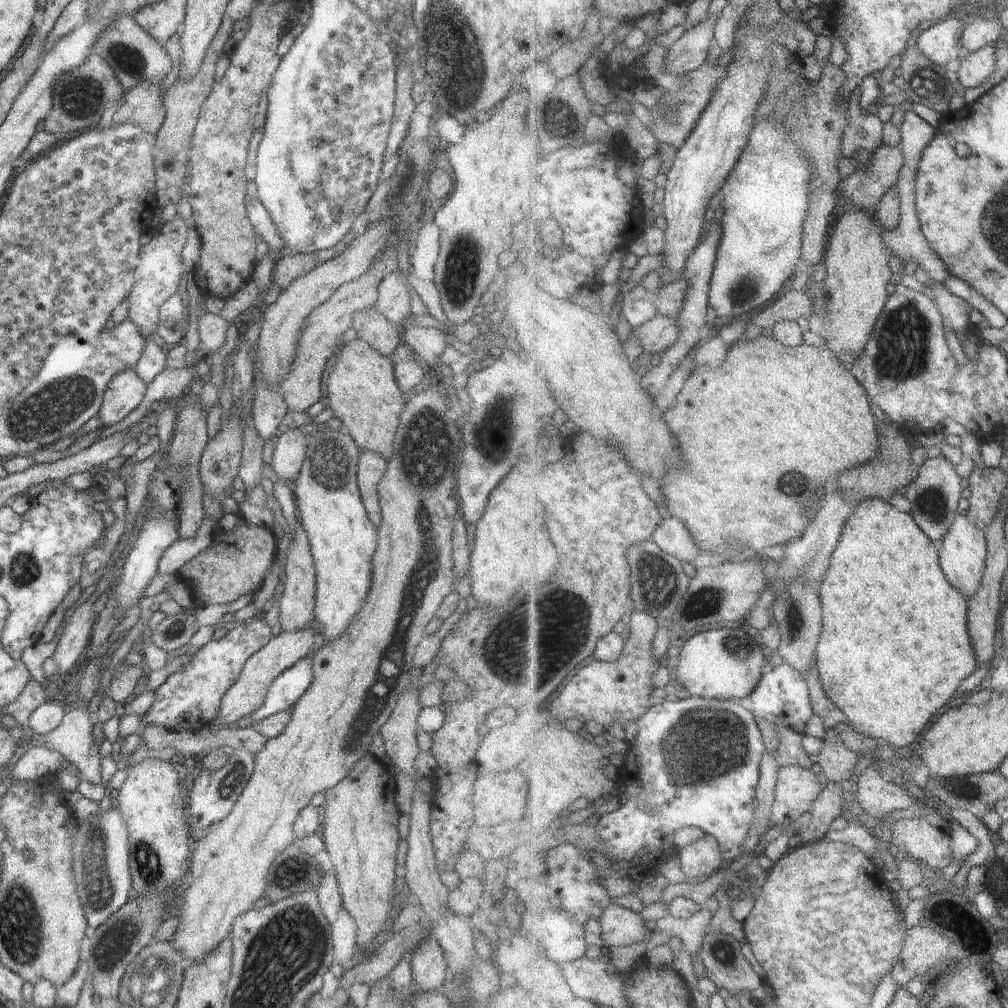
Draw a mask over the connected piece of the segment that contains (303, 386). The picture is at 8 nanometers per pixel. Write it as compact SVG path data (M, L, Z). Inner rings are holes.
M386 248L374 259L369 272L360 279L344 284L341 289L334 292L330 301L318 306L305 322L303 336L297 345L297 356L293 361L293 370L278 385L278 394L284 400L289 412L304 412L315 403L321 401L324 395L324 387L321 387L321 374L324 372L328 359L337 354L338 348L345 340L348 329L353 328L353 317L356 313L362 313L373 308L379 298L379 285L381 281L391 273L400 270L398 268L398 252L396 248Z

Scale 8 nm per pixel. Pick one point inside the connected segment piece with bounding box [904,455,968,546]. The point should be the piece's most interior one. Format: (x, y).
(936, 494)

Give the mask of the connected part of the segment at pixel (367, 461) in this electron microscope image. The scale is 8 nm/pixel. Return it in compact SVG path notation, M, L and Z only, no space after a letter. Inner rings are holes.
M369 451L359 454L357 486L368 519L375 528L380 527L382 523L376 484L382 480L384 474L386 474L386 462L382 456Z

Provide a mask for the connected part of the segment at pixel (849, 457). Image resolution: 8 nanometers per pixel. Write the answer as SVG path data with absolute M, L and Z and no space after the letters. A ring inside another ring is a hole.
M774 336L758 338L758 340L752 340L752 342L746 342L746 344L740 344L740 346L734 346L726 364L720 366L720 368L710 369L708 366L696 366L693 374L690 378L680 383L678 390L678 406L674 410L664 411L665 420L668 420L670 428L674 432L678 432L680 428L680 440L682 440L682 450L686 452L690 464L674 474L668 484L666 484L666 492L668 492L668 502L672 506L672 512L682 516L684 520L688 520L690 528L692 528L692 534L696 534L696 540L700 540L702 546L708 544L710 550L714 550L716 554L720 554L720 546L722 546L722 552L728 554L728 560L722 560L722 562L732 562L731 559L737 557L744 560L750 558L752 555L760 556L765 547L771 547L779 544L788 544L797 541L802 538L804 530L808 524L811 524L810 518L811 511L819 506L819 503L826 496L826 488L832 480L836 480L846 468L855 468L859 465L871 462L880 453L880 436L878 436L879 420L874 416L874 410L870 400L868 400L868 392L866 388L859 381L859 379L853 374L852 368L846 368L844 363L839 360L839 357L830 348L825 346L810 346L810 344L804 344L798 347L788 347L782 342L779 342ZM770 516L774 520L782 520L784 516L792 516L792 524L790 526L784 526L782 524L782 530L778 530L778 534L774 534L776 530L770 528Z

